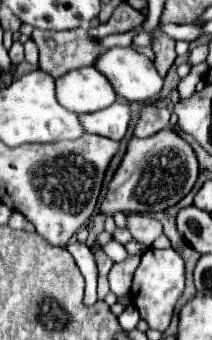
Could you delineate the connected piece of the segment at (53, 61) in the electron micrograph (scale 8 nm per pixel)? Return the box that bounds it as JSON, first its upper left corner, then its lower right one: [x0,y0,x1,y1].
[31,28,101,78]

